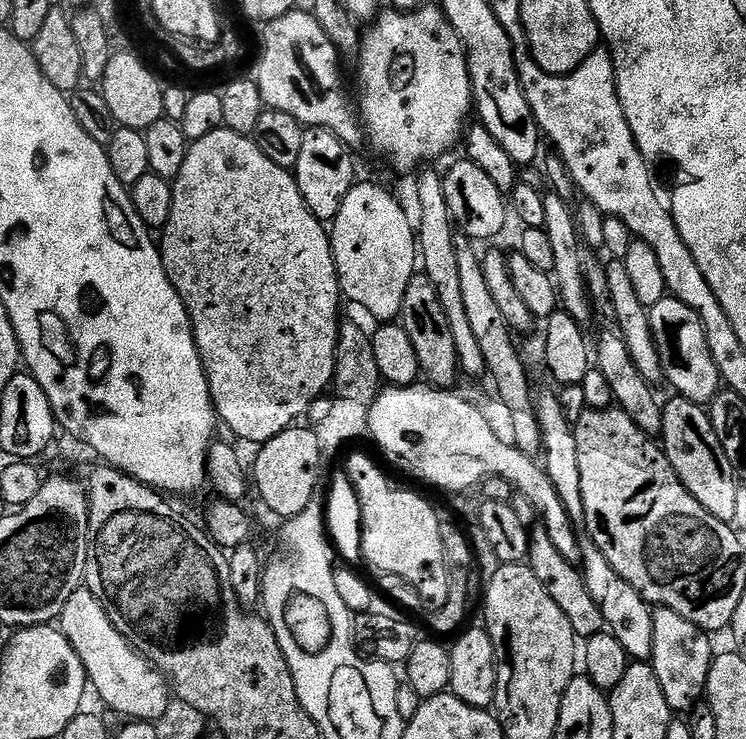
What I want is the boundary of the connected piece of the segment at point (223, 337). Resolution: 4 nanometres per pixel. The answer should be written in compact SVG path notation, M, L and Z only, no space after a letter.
M219 128L206 138L198 138L188 145L186 162L182 170L176 175L172 185L172 205L170 218L162 229L158 240L160 257L166 266L166 274L178 290L182 302L186 306L188 316L192 320L192 333L208 375L208 385L212 391L212 405L221 425L224 424L240 440L249 440L253 446L266 443L270 438L282 434L286 429L293 427L296 420L307 417L308 407L315 400L321 399L324 392L329 391L336 375L336 347L340 342L340 276L336 272L336 263L332 257L332 242L327 227L316 217L310 214L306 202L296 185L296 177L289 169L280 167L256 145L251 135L243 136L229 128Z

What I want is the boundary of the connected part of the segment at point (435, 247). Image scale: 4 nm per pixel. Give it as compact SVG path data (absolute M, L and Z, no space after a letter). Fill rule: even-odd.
M424 170L419 173L420 181L416 184L416 200L420 203L420 224L418 220L418 260L422 265L423 275L426 275L430 278L430 282L434 282L434 290L438 290L438 298L442 302L442 310L446 310L446 318L450 318L450 331L454 334L454 346L455 349L458 350L459 358L460 358L460 368L461 373L466 377L468 376L484 376L487 373L487 364L485 362L485 355L482 354L482 348L479 345L476 335L474 334L474 329L470 326L469 319L466 318L466 305L462 302L462 289L460 285L460 279L458 279L458 243L456 244L456 236L457 233L454 231L454 221L452 215L450 214L450 206L446 206L446 190L444 189L444 182L441 176L441 173L436 172L428 172L432 170Z

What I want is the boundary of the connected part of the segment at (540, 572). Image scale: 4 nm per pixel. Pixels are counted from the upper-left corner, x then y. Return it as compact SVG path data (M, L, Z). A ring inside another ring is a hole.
M543 526L533 527L528 533L526 563L531 568L534 578L538 578L538 582L542 582L542 586L546 586L546 594L550 594L550 598L554 598L554 602L558 602L558 610L562 610L562 614L566 614L566 618L570 618L570 626L577 638L596 636L599 632L605 631L604 615L598 602L594 602L594 598L590 598L590 590L588 583L584 580L583 571L573 561L562 558L562 554L558 554L553 539Z

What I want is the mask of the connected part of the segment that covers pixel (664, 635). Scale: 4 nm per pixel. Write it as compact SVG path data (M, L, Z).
M657 607L653 611L652 621L654 622L654 646L650 663L654 674L658 674L662 694L666 694L666 702L672 707L673 713L691 713L706 696L708 675L714 659L709 633L694 626L694 622L682 618L682 614L674 614L674 610L669 608Z

